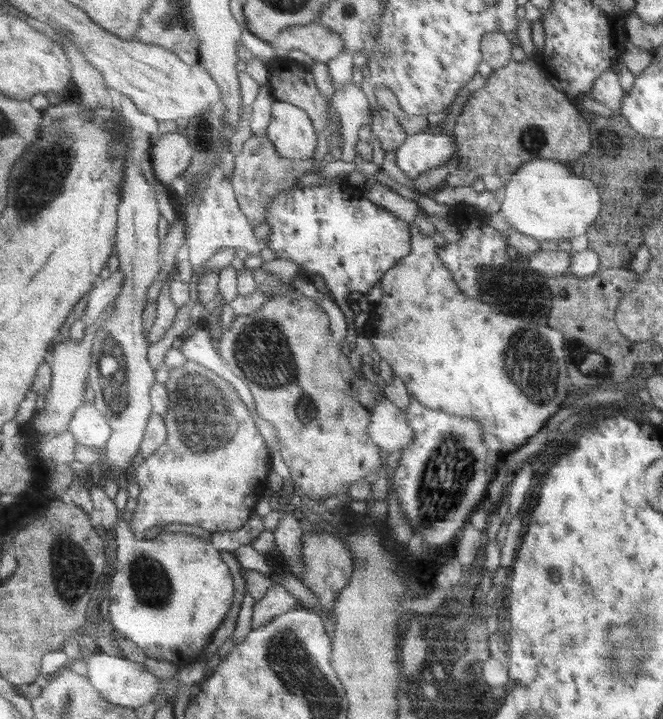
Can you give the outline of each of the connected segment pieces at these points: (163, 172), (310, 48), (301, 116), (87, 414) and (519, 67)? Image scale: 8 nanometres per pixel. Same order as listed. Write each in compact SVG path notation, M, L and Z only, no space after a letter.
M166 133L153 148L152 164L156 178L164 185L176 182L176 178L187 175L195 158L195 148L189 136L177 133Z
M320 20L312 24L288 28L271 44L277 56L288 57L293 50L303 51L318 62L329 63L346 51L342 35L326 27Z
M291 102L274 104L269 137L279 153L290 160L307 161L318 154L318 130L306 110Z
M94 403L86 404L76 411L71 431L80 446L105 451L114 434L108 417Z
M511 58L506 66L494 68L486 79L486 85L469 97L464 113L458 119L455 136L462 153L460 169L473 170L481 176L496 172L506 177L524 163L536 159L552 159L561 163L576 160L576 156L582 156L590 148L591 127L570 103L563 92L556 90L534 59L516 61Z

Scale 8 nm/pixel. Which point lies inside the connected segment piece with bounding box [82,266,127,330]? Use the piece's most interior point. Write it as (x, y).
(105, 292)

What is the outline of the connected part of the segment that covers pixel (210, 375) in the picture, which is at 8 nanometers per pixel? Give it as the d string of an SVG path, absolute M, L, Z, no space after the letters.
M188 360L187 363L180 368L170 367L170 375L166 385L169 388L171 396L170 410L167 412L166 416L169 428L168 443L164 444L164 446L158 450L158 453L146 459L144 463L137 468L137 480L141 488L141 494L137 496L139 507L131 514L131 516L128 516L132 532L135 532L136 536L140 539L144 539L146 532L151 528L162 527L163 525L174 523L201 527L210 533L240 530L250 518L252 518L252 514L256 513L258 502L263 500L264 492L269 489L268 477L270 476L270 472L273 472L274 470L272 450L265 440L265 436L260 430L257 420L252 418L252 412L248 410L246 402L240 398L238 390L232 386L232 383L229 380L216 374L215 370L212 370L207 366L202 366L202 364L195 360Z

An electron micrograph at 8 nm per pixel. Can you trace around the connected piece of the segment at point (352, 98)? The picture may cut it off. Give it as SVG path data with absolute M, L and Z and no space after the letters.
M352 80L345 88L336 89L332 100L334 108L341 115L339 132L344 140L344 156L341 160L353 162L358 152L361 130L374 122L372 104L366 91L358 88Z

